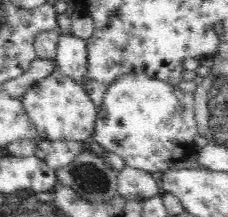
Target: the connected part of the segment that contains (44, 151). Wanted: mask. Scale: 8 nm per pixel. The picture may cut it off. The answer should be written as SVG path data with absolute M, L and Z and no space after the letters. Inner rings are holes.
M38 140L35 155L42 158L51 168L58 171L74 162L82 153L82 143L75 141L45 141Z

